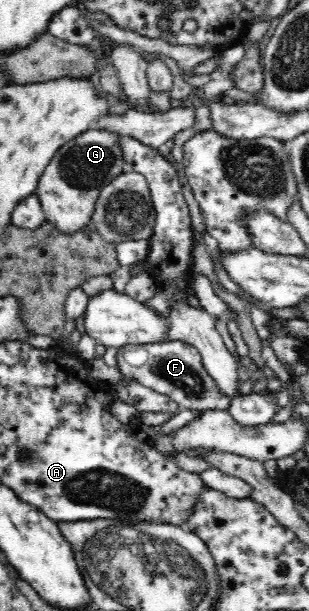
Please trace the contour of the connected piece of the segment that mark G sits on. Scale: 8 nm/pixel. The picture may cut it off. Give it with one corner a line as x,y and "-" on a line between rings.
92,127
60,146
44,169
35,192
46,221
66,233
90,227
95,200
102,188
112,177
127,169
117,146
119,138
115,132

